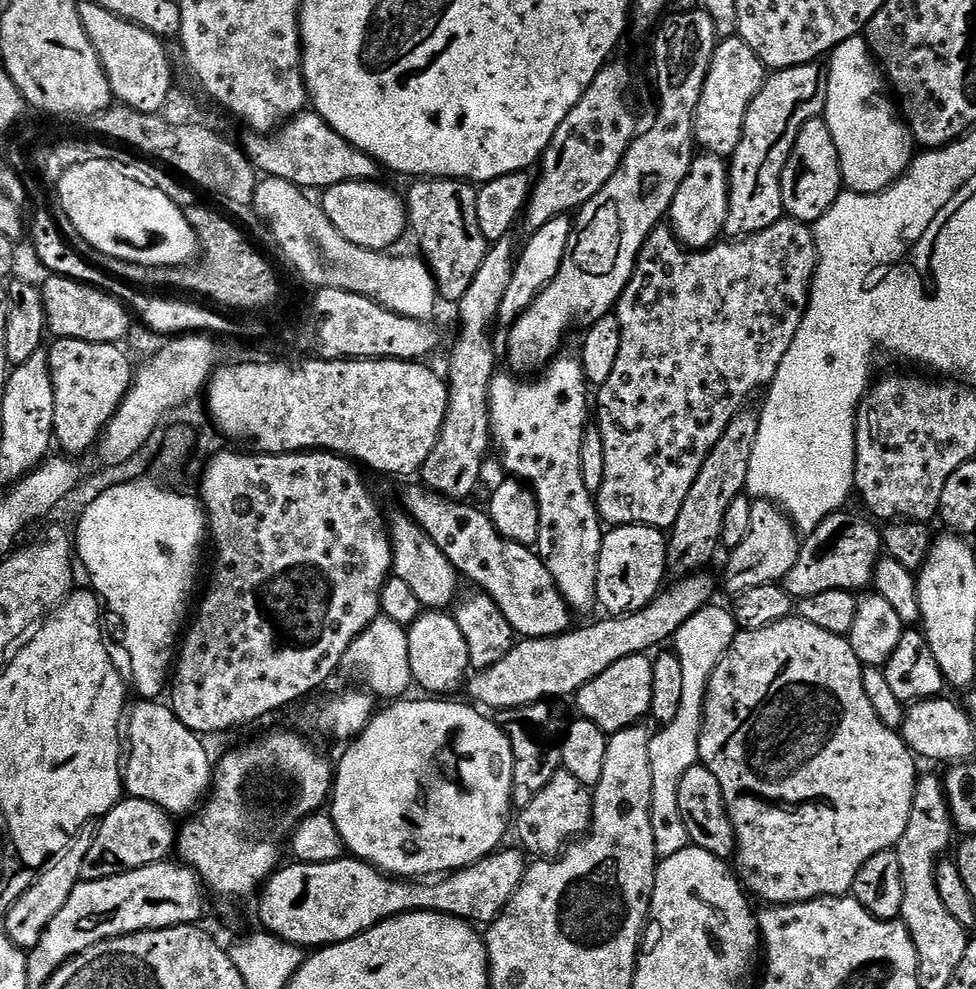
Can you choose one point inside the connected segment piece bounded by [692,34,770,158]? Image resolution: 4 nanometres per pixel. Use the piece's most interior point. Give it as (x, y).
(736, 74)

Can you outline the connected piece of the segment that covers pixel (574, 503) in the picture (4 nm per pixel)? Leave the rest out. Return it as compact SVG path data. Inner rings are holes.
M575 355L552 361L535 378L521 378L508 370L497 371L488 391L488 413L492 427L492 444L500 451L500 460L509 477L528 485L538 502L538 542L534 546L540 561L550 570L550 578L558 586L562 598L573 613L588 612L597 607L596 583L598 558L602 550L605 529L600 513L596 511L594 493L586 490L582 478L582 442L590 427L588 421L589 382L584 377L584 367Z

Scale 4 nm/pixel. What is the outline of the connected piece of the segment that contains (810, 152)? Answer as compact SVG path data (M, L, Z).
M823 118L806 122L802 130L798 130L798 138L794 142L794 150L786 162L786 170L780 175L782 182L782 202L784 211L793 220L812 226L817 220L836 204L842 195L844 179L838 158L838 146L834 146L834 138L830 135L830 126Z

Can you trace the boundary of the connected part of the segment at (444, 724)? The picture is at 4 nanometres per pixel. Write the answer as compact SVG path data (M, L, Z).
M400 698L377 711L370 723L360 731L347 745L340 764L334 768L334 783L330 793L330 815L338 834L342 838L345 849L355 859L365 860L373 864L378 871L393 878L432 878L437 874L457 872L471 864L477 864L492 852L497 851L505 843L504 835L510 832L510 817L514 812L512 802L512 779L514 778L514 754L503 727L483 716L471 703L455 704L452 698L424 698L428 700L412 700Z

